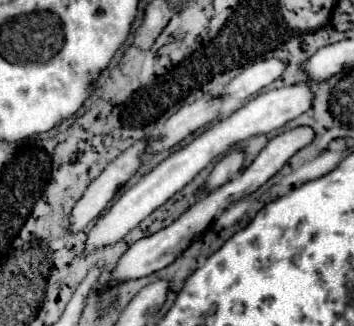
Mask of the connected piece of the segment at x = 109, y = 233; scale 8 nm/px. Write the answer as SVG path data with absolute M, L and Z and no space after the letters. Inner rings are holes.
M297 82L279 90L271 90L265 94L259 94L257 98L249 100L243 108L239 108L233 116L221 120L213 128L205 130L201 136L197 136L191 144L185 148L173 152L169 158L165 158L161 164L157 164L149 174L145 174L133 188L121 194L121 198L99 218L99 222L87 232L85 240L85 252L93 252L97 248L113 246L121 242L141 220L145 220L153 210L157 210L161 204L165 204L175 192L179 192L183 186L187 186L211 160L225 154L233 144L247 140L257 134L267 134L271 130L277 130L285 126L289 120L301 116L311 108L311 88L305 82Z

